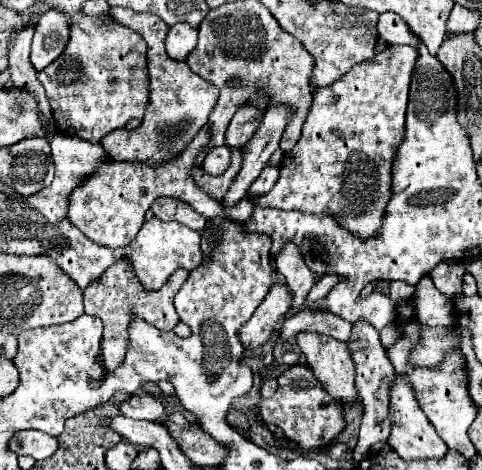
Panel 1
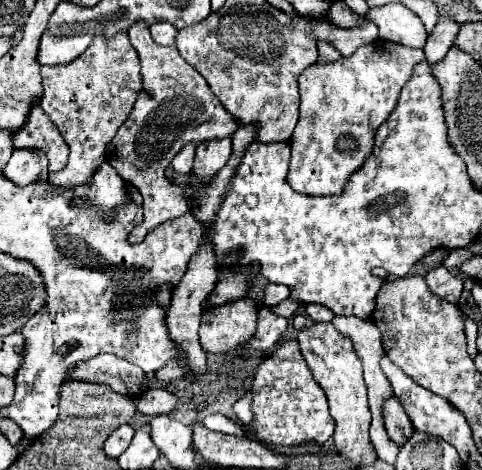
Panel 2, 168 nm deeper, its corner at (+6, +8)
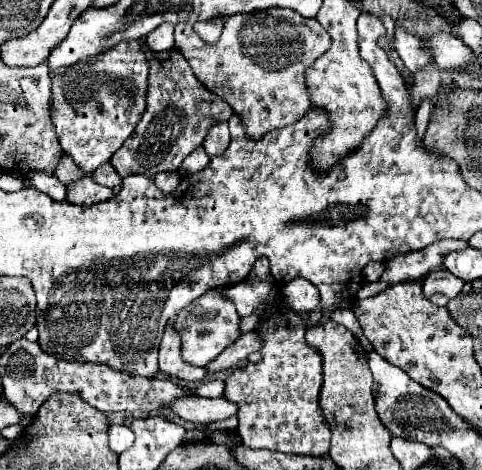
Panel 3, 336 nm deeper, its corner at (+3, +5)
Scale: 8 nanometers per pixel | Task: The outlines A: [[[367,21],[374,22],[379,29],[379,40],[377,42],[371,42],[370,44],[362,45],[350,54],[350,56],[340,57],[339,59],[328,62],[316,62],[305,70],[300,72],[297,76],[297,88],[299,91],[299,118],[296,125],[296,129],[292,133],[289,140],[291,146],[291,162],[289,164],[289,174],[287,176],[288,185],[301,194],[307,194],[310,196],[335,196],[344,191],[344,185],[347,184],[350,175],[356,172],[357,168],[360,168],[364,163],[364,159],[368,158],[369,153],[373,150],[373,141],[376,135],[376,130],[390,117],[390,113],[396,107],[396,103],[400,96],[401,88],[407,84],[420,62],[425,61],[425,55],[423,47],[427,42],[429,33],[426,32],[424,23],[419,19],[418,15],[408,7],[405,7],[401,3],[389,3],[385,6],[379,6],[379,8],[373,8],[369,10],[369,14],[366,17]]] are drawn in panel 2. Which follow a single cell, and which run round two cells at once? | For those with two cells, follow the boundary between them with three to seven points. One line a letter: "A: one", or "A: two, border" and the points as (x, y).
A: two, border (379, 39), (401, 45), (422, 49)

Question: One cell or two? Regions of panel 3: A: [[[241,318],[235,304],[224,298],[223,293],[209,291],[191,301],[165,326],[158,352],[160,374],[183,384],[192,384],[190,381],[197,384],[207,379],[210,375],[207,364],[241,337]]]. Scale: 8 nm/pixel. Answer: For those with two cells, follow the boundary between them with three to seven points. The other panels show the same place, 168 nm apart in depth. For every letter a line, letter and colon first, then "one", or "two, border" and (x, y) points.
A: two, border (172, 322), (174, 328), (179, 333), (182, 358), (192, 365), (202, 365), (205, 367)

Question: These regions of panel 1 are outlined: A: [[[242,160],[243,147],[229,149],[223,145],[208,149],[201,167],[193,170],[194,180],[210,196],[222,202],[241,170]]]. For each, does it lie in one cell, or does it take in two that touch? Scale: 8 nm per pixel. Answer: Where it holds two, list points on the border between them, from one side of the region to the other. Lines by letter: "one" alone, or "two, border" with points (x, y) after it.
A: two, border (231, 149), (229, 165), (219, 176), (209, 175), (201, 166)

